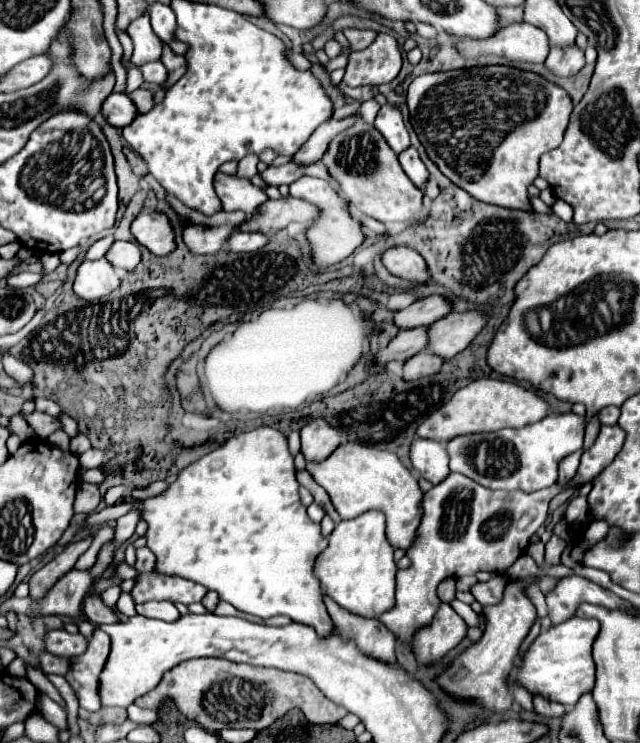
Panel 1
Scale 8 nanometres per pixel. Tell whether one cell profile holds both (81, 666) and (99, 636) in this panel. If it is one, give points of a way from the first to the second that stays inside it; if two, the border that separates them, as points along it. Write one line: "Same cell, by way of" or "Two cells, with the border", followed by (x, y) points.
Same cell, by way of (84, 660)

